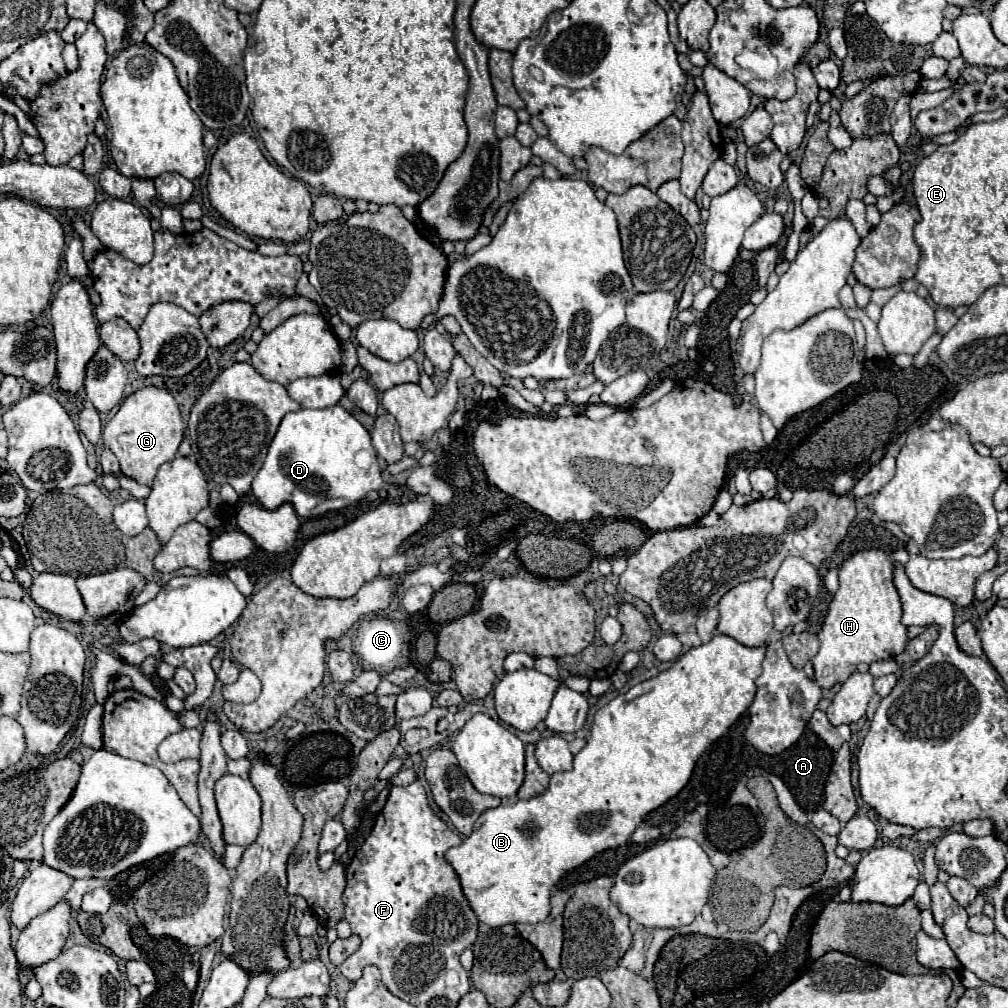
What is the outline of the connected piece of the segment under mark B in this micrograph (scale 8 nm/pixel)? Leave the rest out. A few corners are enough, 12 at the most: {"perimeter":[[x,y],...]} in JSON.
{"perimeter":[[717,633],[597,709],[569,773],[445,853],[479,923],[535,925],[747,711]]}

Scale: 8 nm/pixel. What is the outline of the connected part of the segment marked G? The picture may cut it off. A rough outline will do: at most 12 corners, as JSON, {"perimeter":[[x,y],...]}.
{"perimeter":[[159,387],[131,393],[103,429],[123,475],[151,487],[185,421]]}

